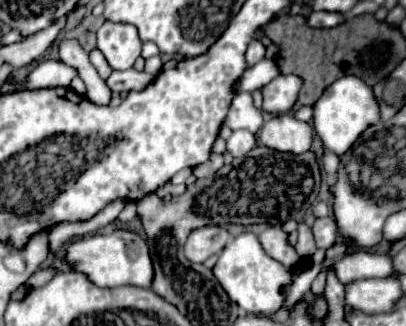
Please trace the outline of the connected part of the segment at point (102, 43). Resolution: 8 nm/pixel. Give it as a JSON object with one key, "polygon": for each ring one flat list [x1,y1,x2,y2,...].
{"polygon":[[104,21,98,29,98,49,112,69,130,69,142,51,142,41,134,25]]}

